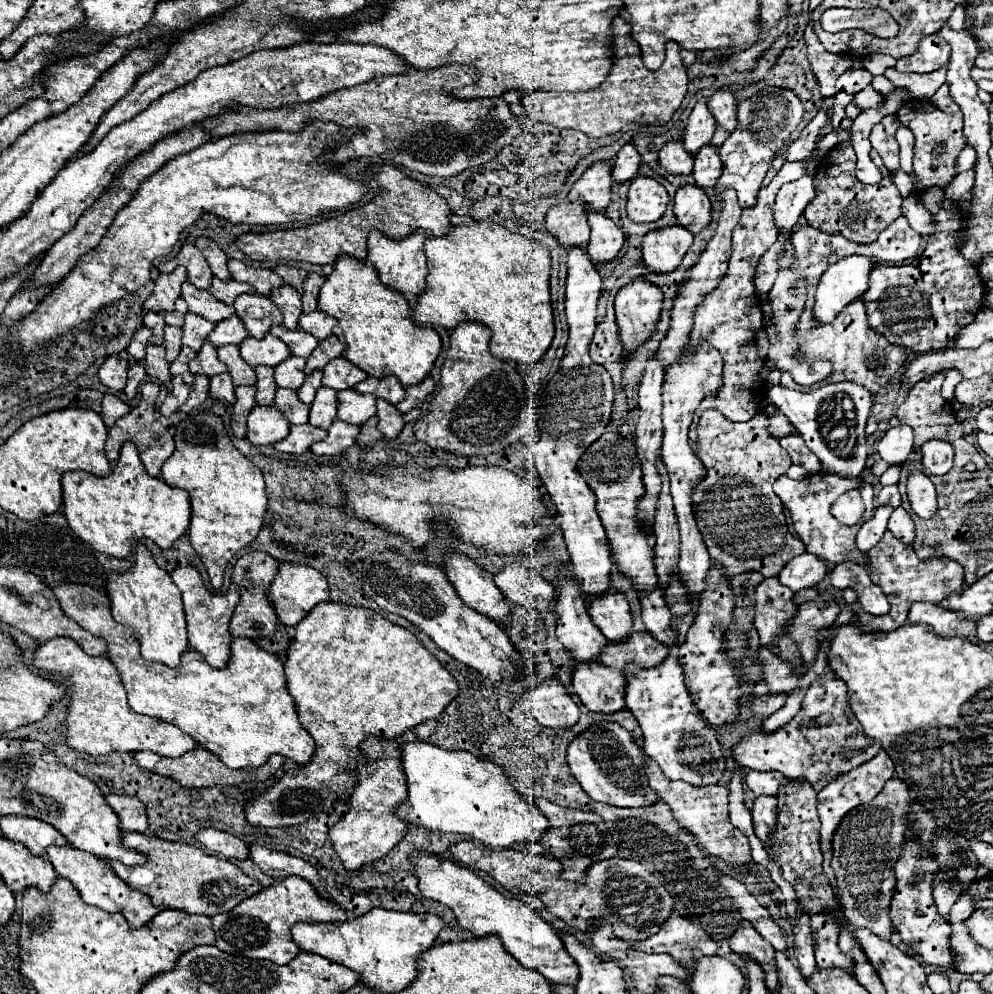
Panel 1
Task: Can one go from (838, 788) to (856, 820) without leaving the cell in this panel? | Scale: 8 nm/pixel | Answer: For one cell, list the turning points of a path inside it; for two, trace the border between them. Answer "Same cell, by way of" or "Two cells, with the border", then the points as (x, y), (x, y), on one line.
Two cells, with the border (835, 889), (835, 874), (830, 866), (832, 859), (831, 841), (835, 834), (835, 829), (847, 813), (850, 813), (854, 808), (867, 806)

